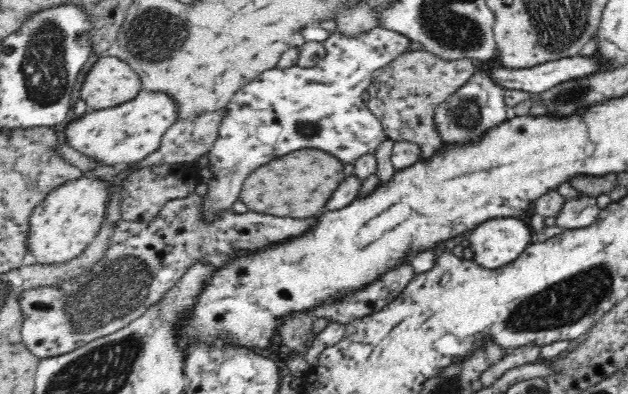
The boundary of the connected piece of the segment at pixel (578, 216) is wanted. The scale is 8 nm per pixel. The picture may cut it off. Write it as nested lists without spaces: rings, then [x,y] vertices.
[[[577,191],[577,195],[563,198],[565,203],[555,215],[555,226],[563,230],[589,227],[600,214],[601,208],[598,206],[597,197],[588,193]]]

